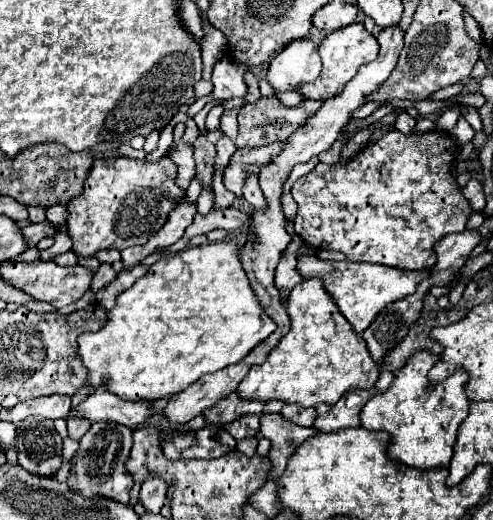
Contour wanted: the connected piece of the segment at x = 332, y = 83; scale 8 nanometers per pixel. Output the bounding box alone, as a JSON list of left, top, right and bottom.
[297,22,379,100]

